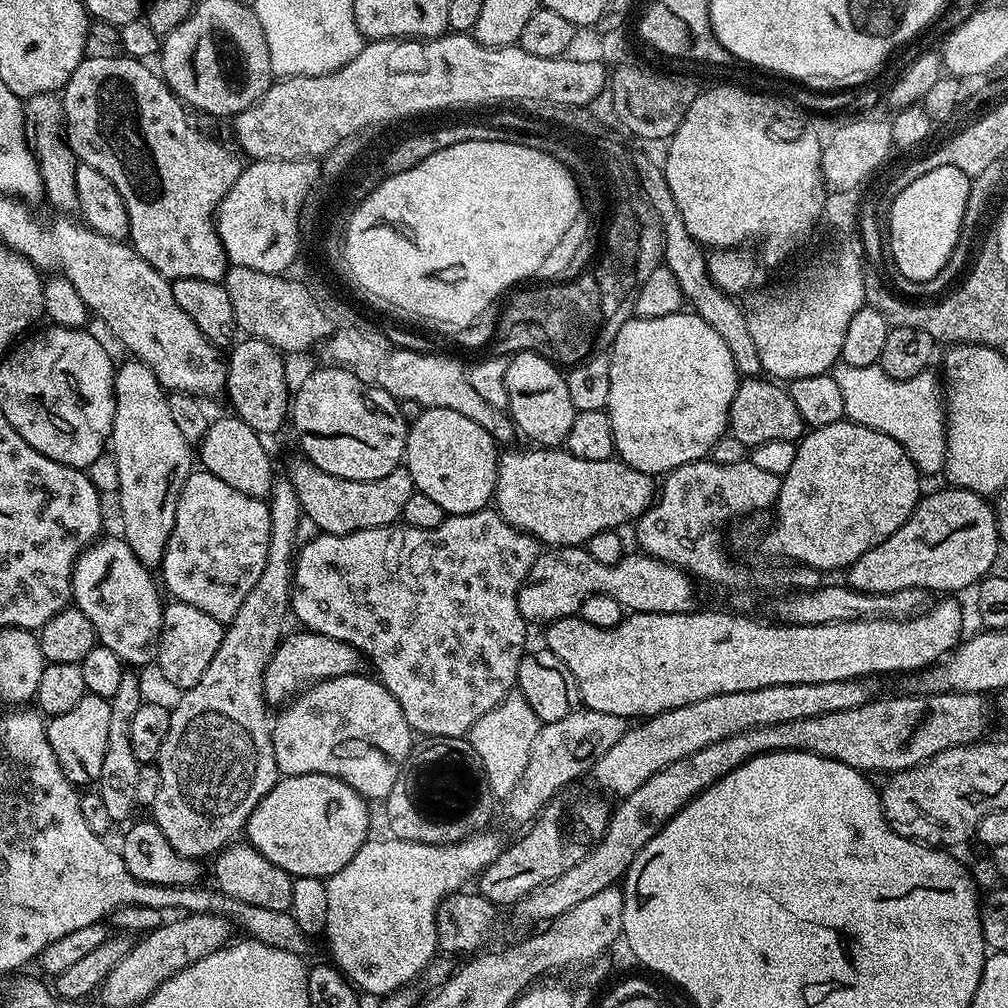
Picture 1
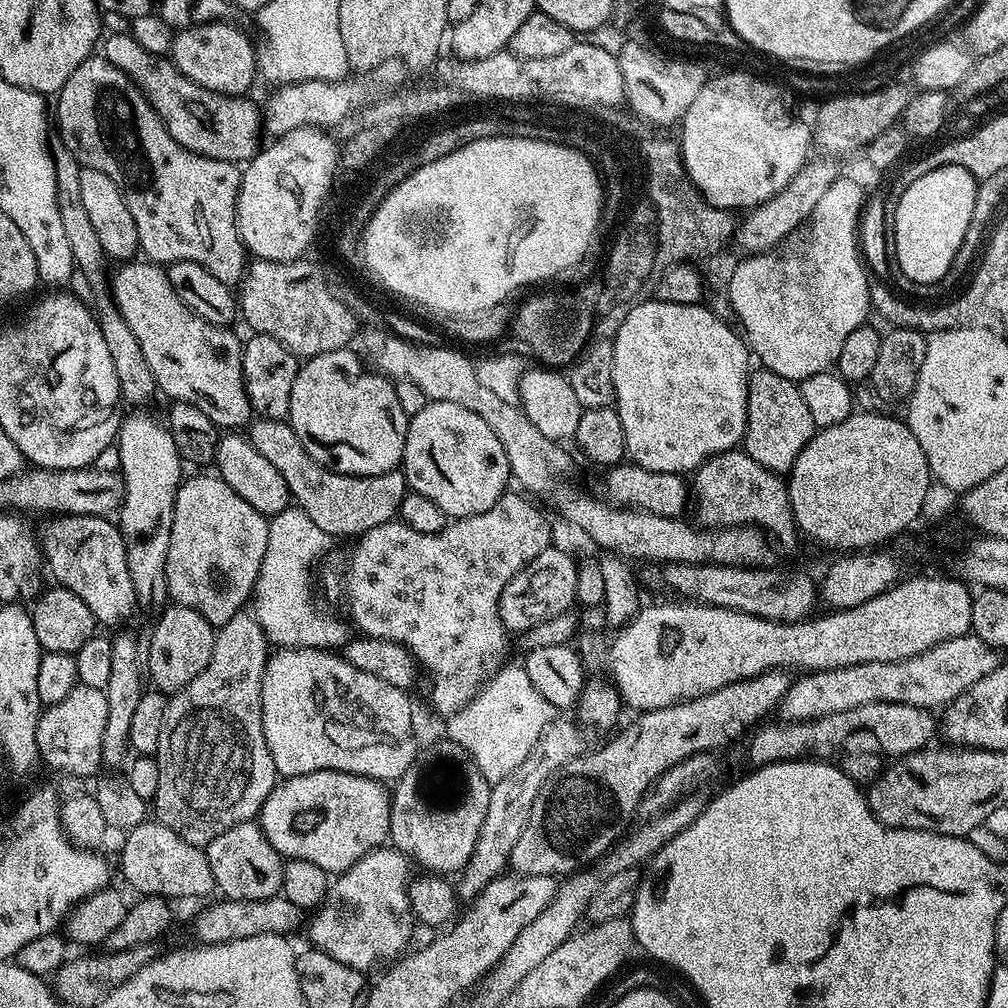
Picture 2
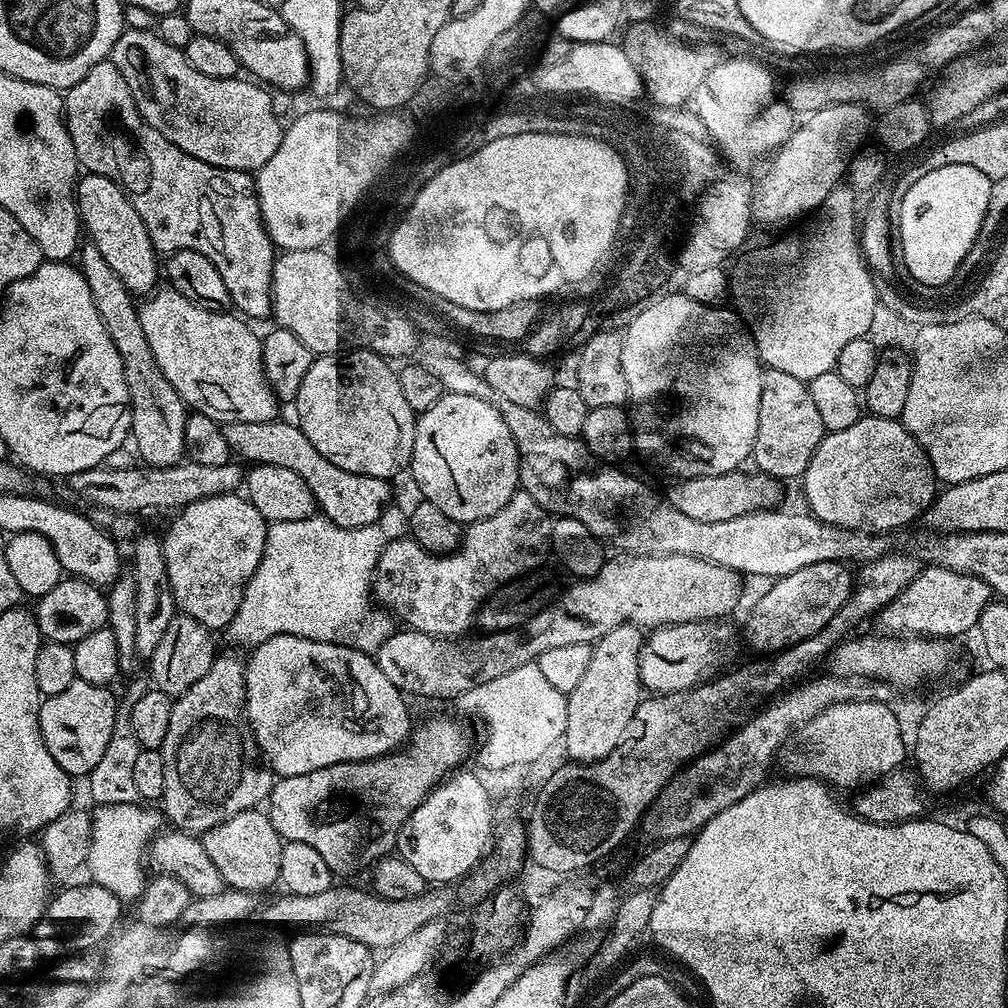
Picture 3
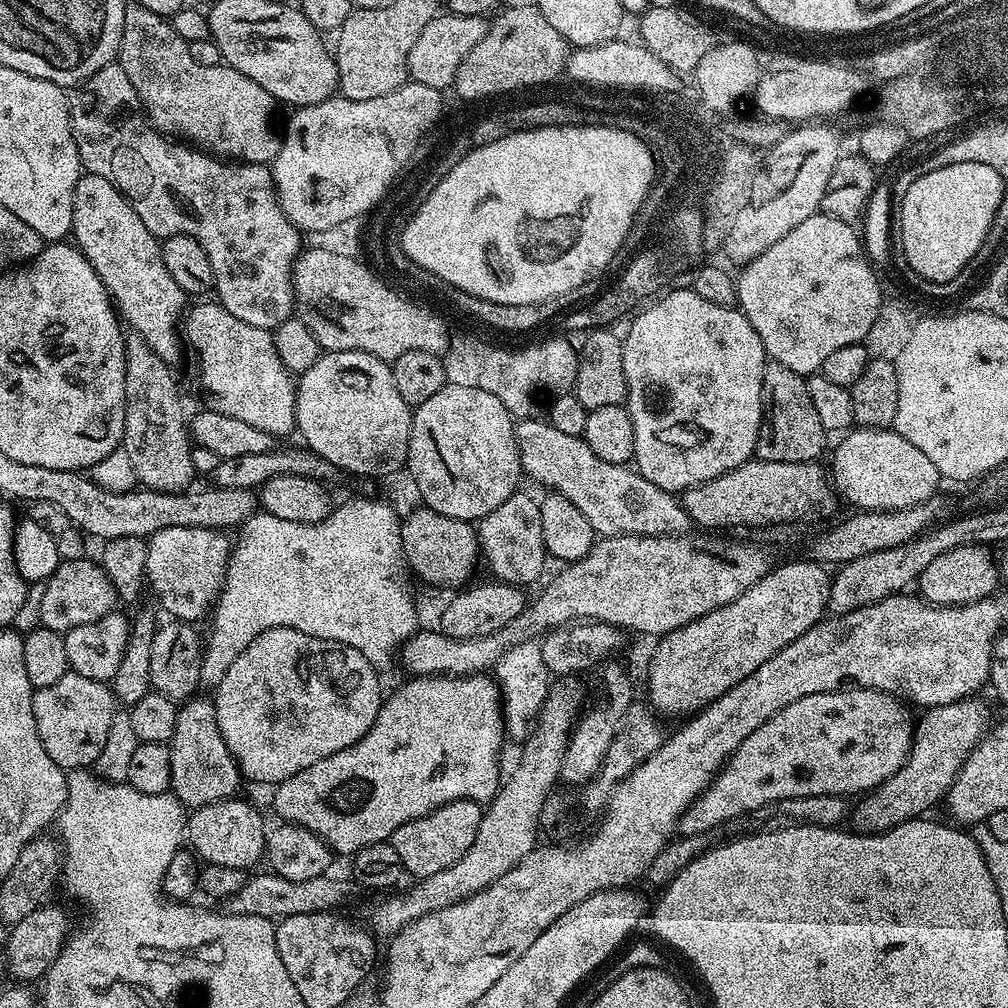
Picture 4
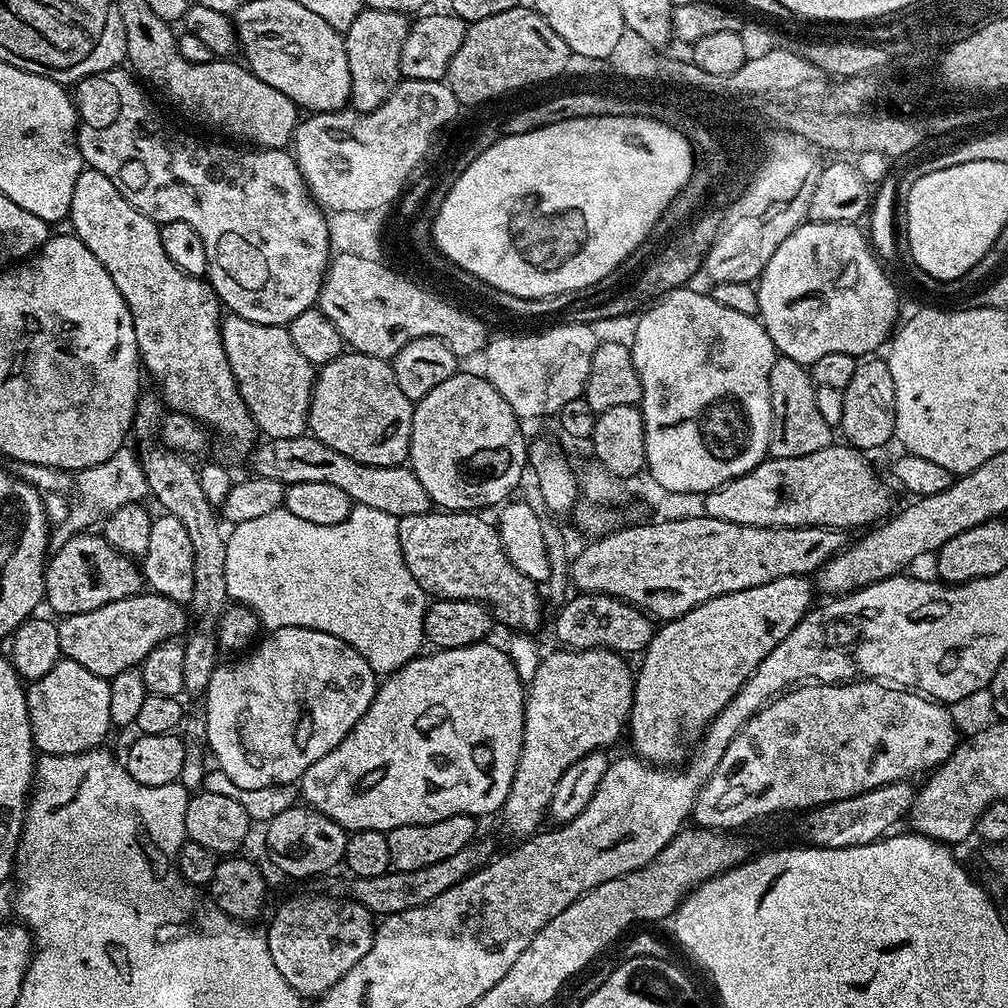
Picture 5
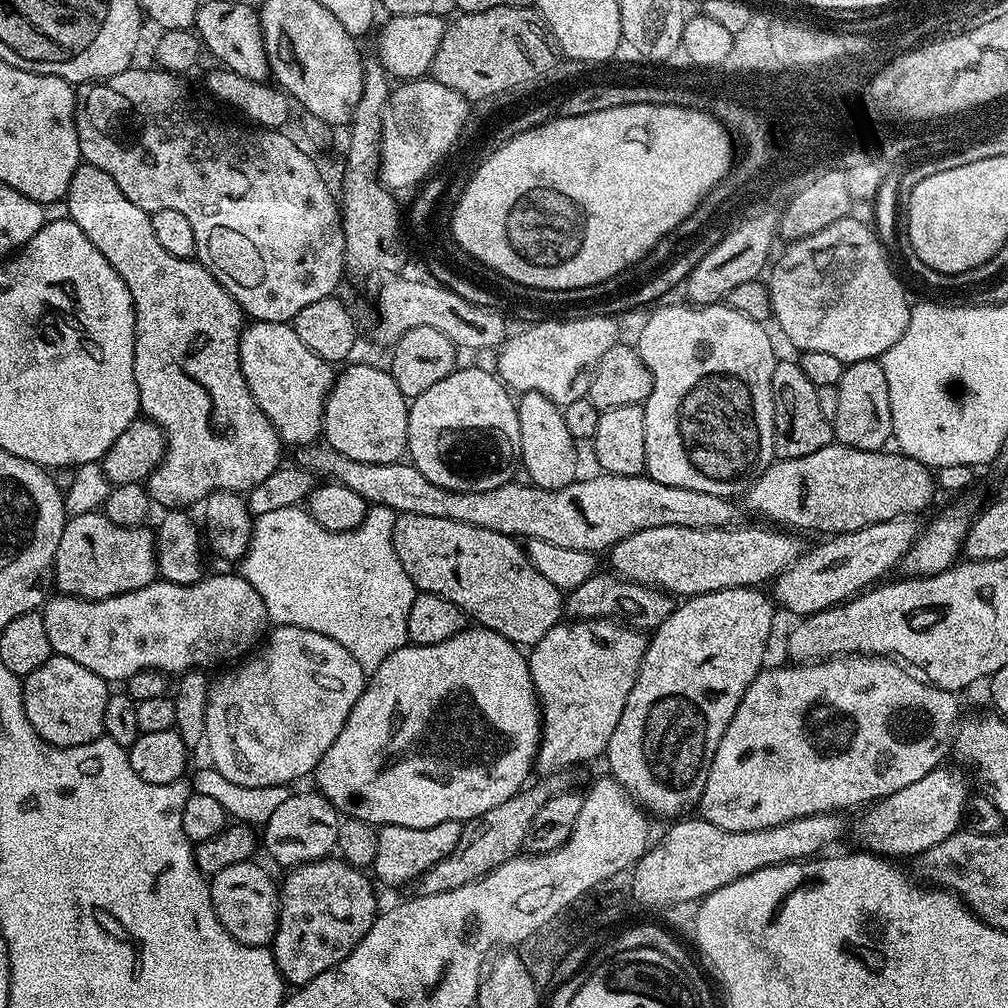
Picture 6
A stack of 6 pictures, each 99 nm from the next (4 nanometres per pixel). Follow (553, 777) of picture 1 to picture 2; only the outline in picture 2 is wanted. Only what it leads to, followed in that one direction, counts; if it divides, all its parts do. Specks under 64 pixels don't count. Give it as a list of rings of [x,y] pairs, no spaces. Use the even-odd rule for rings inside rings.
[[[557,719],[543,730],[523,762],[502,780],[492,784],[489,809],[486,810],[485,821],[482,822],[478,842],[475,843],[474,854],[461,871],[458,878],[460,880],[457,879],[455,885],[457,899],[461,903],[469,904],[474,901],[490,881],[496,880],[509,867],[509,856],[529,820],[535,798],[558,769],[585,753],[583,735],[585,736],[583,729],[575,721]]]

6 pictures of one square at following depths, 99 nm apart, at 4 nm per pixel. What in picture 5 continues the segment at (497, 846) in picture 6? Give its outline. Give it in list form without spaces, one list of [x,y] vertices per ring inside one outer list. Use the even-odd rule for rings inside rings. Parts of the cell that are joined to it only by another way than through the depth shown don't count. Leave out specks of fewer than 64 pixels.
[[[476,842],[470,843],[458,850],[458,854],[450,854],[450,858],[442,858],[442,862],[434,862],[434,866],[426,866],[422,870],[389,870],[378,878],[352,876],[347,895],[366,906],[366,910],[370,910],[376,918],[393,916],[402,910],[414,910],[414,906],[426,906],[426,902],[438,898],[438,894],[450,890],[450,886],[462,882],[485,863],[486,855],[478,845]]]

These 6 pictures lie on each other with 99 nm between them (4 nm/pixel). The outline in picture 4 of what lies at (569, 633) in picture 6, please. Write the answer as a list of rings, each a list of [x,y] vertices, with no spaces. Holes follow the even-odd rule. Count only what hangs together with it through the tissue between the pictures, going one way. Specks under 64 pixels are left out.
[[[560,678],[548,689],[540,716],[530,735],[523,741],[524,753],[520,756],[520,765],[513,770],[509,780],[507,777],[503,781],[500,791],[484,808],[484,817],[478,826],[478,834],[474,834],[470,850],[466,850],[466,854],[462,854],[454,866],[423,877],[405,892],[385,895],[388,896],[385,900],[378,901],[369,910],[366,924],[377,937],[397,936],[410,922],[478,894],[478,890],[490,886],[490,882],[498,882],[506,870],[514,870],[514,866],[518,866],[518,862],[522,862],[522,858],[526,858],[526,854],[537,847],[536,835],[541,835],[542,832],[542,806],[557,787],[568,738],[586,704],[584,684],[580,680],[583,679]],[[396,894],[397,896],[392,896]]]

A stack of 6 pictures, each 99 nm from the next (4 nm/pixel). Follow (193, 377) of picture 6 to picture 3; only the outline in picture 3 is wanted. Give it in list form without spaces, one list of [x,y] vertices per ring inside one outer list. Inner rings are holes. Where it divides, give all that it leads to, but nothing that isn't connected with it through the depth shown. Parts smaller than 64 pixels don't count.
[[[91,174],[81,175],[77,179],[74,191],[83,231],[98,250],[98,254],[102,254],[110,270],[114,270],[114,274],[133,294],[144,291],[147,293],[155,289],[158,284],[158,253],[152,247],[150,234],[142,218],[138,218],[138,210],[134,210],[126,193],[110,178]]]

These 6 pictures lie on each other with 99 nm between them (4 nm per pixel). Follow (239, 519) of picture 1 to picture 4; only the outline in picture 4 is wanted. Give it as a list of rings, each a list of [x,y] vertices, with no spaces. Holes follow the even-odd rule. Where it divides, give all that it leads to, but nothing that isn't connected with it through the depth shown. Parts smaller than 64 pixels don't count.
[[[166,526],[166,530],[147,537],[146,584],[171,619],[197,622],[209,615],[224,586],[228,559],[232,557],[233,541],[228,536],[227,531],[218,528]]]

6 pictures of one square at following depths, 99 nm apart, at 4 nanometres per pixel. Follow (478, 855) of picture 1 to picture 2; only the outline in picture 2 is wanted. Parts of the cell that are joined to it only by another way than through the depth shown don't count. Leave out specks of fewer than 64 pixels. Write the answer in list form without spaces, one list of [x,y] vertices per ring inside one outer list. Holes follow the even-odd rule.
[[[381,846],[348,872],[339,873],[331,881],[322,907],[313,915],[317,916],[308,924],[309,945],[365,974],[371,973],[375,964],[395,961],[412,940],[414,917],[408,897],[408,867],[410,861],[404,853],[394,846]]]

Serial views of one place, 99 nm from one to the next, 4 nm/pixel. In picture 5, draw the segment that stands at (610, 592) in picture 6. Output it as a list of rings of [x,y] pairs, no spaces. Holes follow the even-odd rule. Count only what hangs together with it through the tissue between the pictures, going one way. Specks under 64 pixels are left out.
[[[580,592],[574,596],[565,600],[556,612],[561,611],[556,616],[557,645],[565,648],[609,648],[621,654],[640,654],[652,641],[653,621],[640,609],[616,596],[603,596],[601,592]]]

